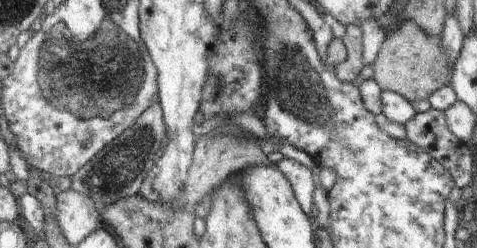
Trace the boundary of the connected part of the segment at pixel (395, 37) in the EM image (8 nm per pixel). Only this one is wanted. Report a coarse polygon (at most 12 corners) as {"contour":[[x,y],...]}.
{"contour":[[405,20],[372,63],[382,90],[411,103],[449,86],[442,37]]}

